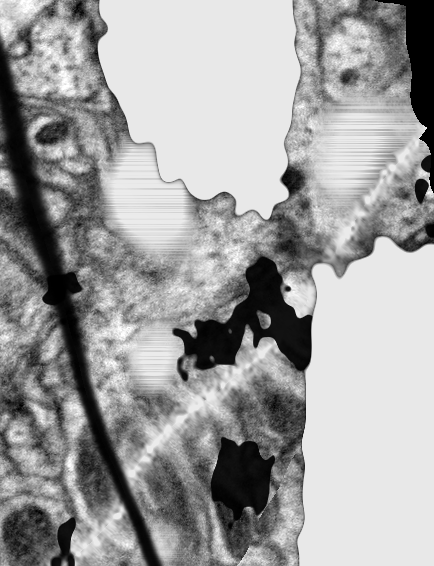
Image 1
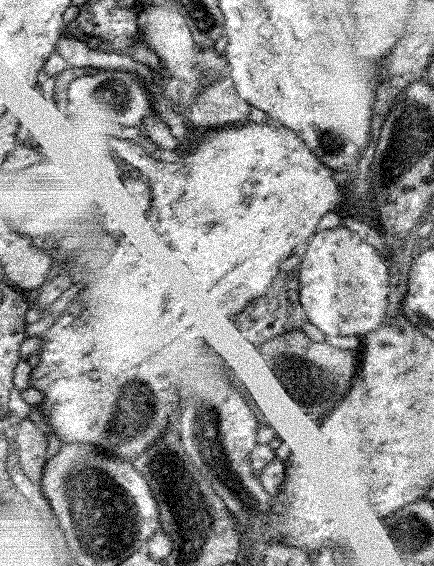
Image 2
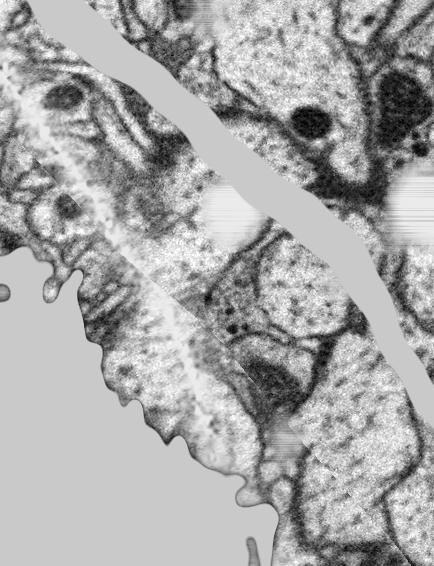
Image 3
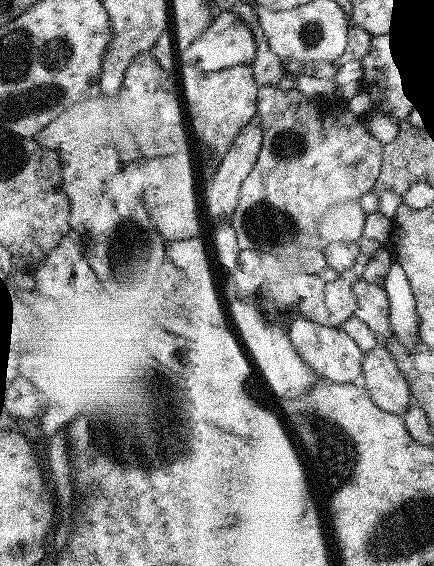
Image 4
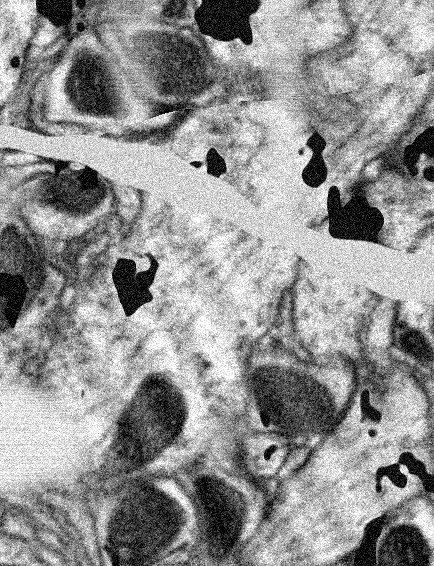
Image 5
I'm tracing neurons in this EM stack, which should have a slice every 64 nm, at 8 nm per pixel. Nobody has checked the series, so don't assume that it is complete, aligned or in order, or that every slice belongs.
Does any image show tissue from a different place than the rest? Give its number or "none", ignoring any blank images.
4

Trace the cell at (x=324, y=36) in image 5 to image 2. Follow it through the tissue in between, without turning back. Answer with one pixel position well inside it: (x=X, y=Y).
(x=382, y=4)

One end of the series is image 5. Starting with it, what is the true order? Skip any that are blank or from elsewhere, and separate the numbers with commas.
5, 2, 3, 1

